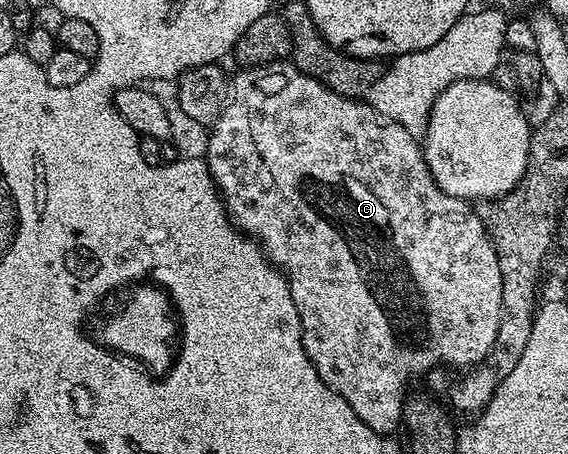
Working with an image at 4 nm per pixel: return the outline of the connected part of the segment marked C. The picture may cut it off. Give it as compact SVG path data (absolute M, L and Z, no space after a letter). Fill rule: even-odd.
M276 62L265 66L257 66L256 68L243 68L239 70L236 76L233 76L233 87L229 92L227 106L223 109L219 116L219 121L214 124L210 132L211 137L207 140L207 153L205 153L207 168L211 171L215 186L223 197L223 206L227 209L227 215L231 217L231 223L240 232L250 236L252 240L256 240L259 247L267 253L268 260L278 266L283 275L287 277L287 285L293 294L293 306L297 306L297 314L301 318L303 345L305 346L305 354L309 354L309 362L313 362L313 366L317 370L317 374L325 382L325 386L332 388L338 396L345 398L345 402L349 402L349 406L353 406L353 414L357 414L357 418L361 418L361 422L365 422L365 426L369 426L374 432L394 433L391 431L395 427L398 429L403 419L403 401L409 395L407 379L410 376L423 376L426 372L433 371L438 364L455 364L459 360L459 356L471 356L472 365L477 366L489 354L489 350L493 350L493 342L497 342L497 330L501 326L501 306L503 305L503 283L501 282L501 266L497 258L497 250L493 246L491 235L488 234L481 222L478 211L468 201L453 198L453 194L447 194L445 190L441 190L435 184L433 174L427 165L427 159L423 156L420 141L408 130L405 130L405 127L398 125L395 121L387 120L373 105L364 102L362 99L342 96L333 90L329 90L329 86L317 82L317 78L309 78L309 74L297 70L294 64Z

